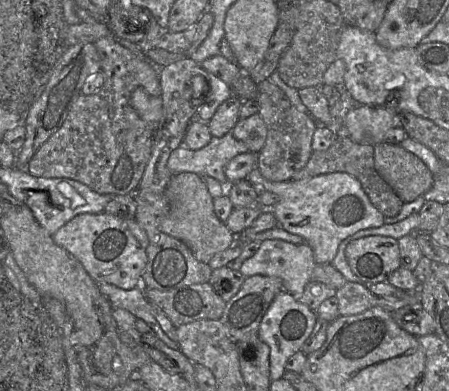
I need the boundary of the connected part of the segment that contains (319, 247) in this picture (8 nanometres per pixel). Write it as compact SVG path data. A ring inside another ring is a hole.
M258 167L254 168L246 178L258 191L270 191L279 197L272 209L279 226L286 231L304 238L314 252L316 264L329 264L334 260L340 243L359 230L376 228L384 224L385 216L370 202L361 183L345 172L321 174L311 178L289 180L283 182L269 181L262 176Z

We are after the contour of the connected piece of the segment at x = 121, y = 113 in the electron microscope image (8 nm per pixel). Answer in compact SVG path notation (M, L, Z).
M113 36L101 37L94 44L99 54L101 71L105 74L104 84L95 93L81 94L76 99L62 126L31 158L27 171L36 177L73 179L100 194L134 194L151 157L154 132L132 107L130 98L137 87L143 87L149 95L160 96L159 68L149 59L140 59Z

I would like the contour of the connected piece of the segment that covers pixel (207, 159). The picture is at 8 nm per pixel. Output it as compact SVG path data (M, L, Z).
M229 132L222 137L212 137L209 144L207 144L205 147L199 150L191 150L187 148L186 145L182 142L182 144L170 154L167 166L172 174L177 174L181 172L190 172L190 173L196 173L199 176L212 177L218 180L219 182L221 182L222 184L226 184L226 194L227 194L227 188L233 182L229 182L228 179L226 178L225 175L226 166L234 157L236 157L239 154L247 153L247 152L249 152L248 146L243 142L237 140L233 136L232 132Z

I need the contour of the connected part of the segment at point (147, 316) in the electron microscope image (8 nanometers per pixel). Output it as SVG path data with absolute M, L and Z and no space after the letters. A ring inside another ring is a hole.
M107 283L98 284L99 290L109 299L113 309L125 309L138 319L144 320L169 348L179 350L178 343L168 337L153 316L151 303L146 298L142 286L126 290Z

